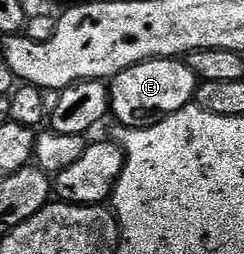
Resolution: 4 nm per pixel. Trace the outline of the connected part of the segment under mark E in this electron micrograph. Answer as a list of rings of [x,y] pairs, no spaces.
[[[154,58],[133,64],[133,68],[125,68],[125,72],[110,79],[110,117],[115,117],[123,128],[152,125],[159,119],[173,116],[173,112],[181,112],[186,106],[192,105],[199,84],[199,77],[193,72],[193,68],[179,58]]]

